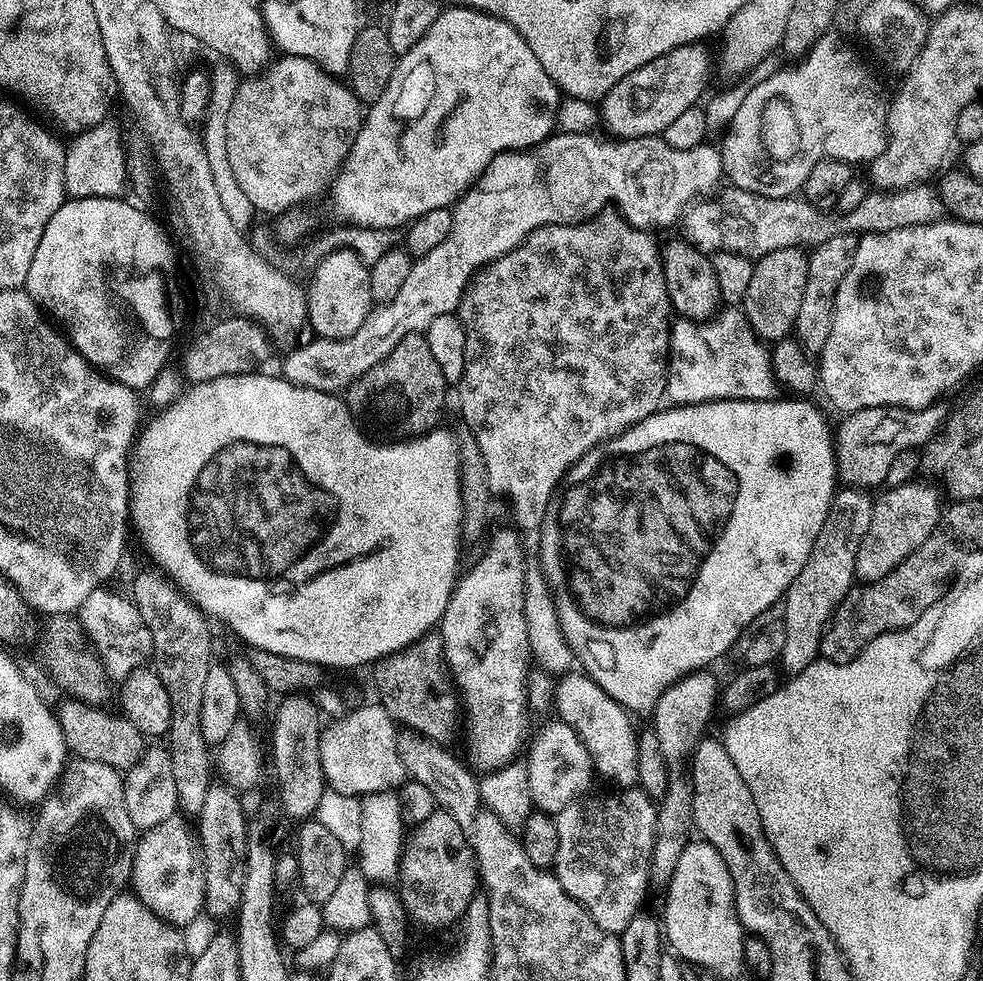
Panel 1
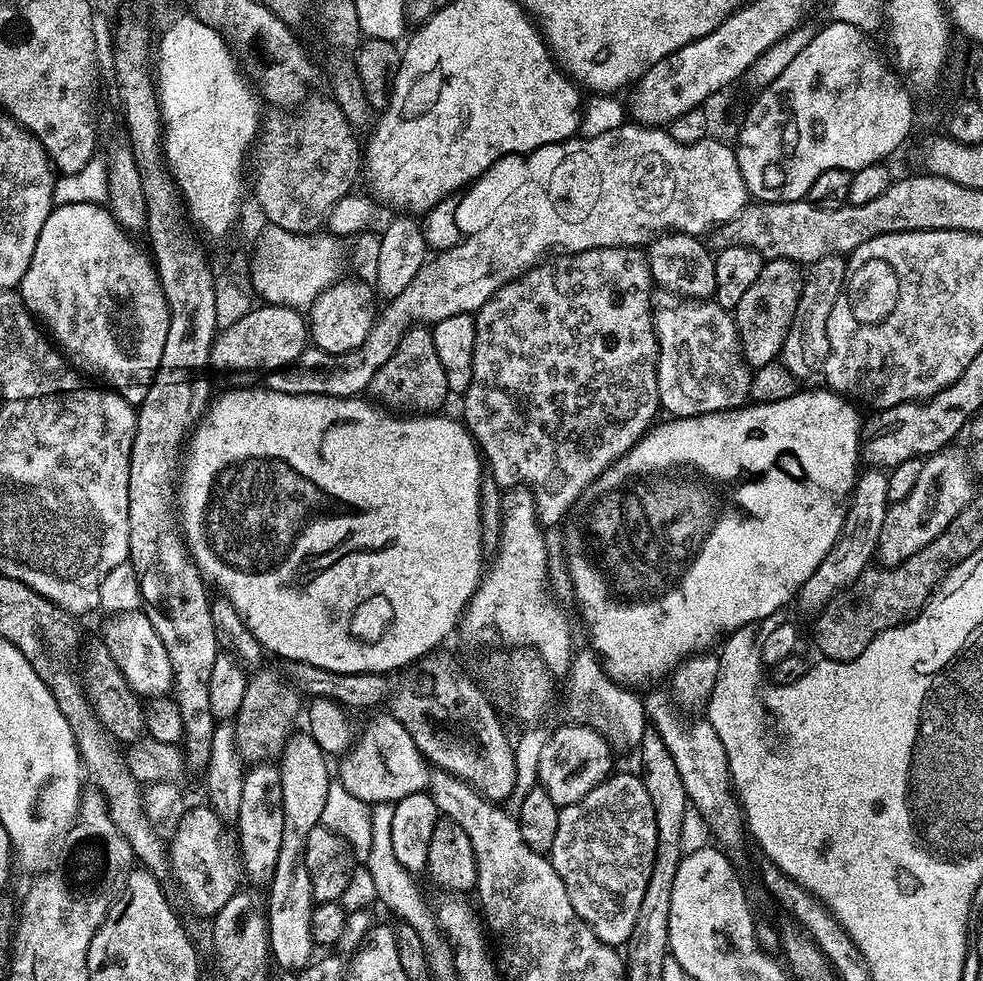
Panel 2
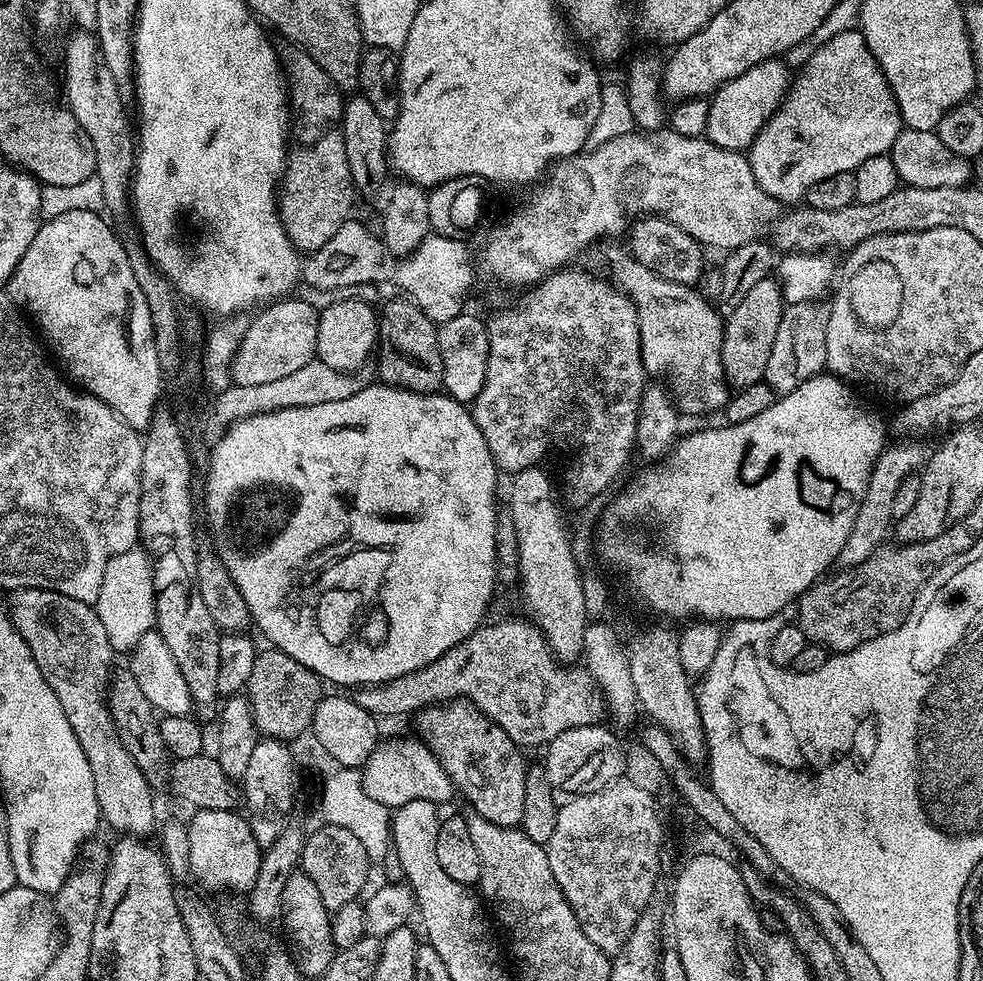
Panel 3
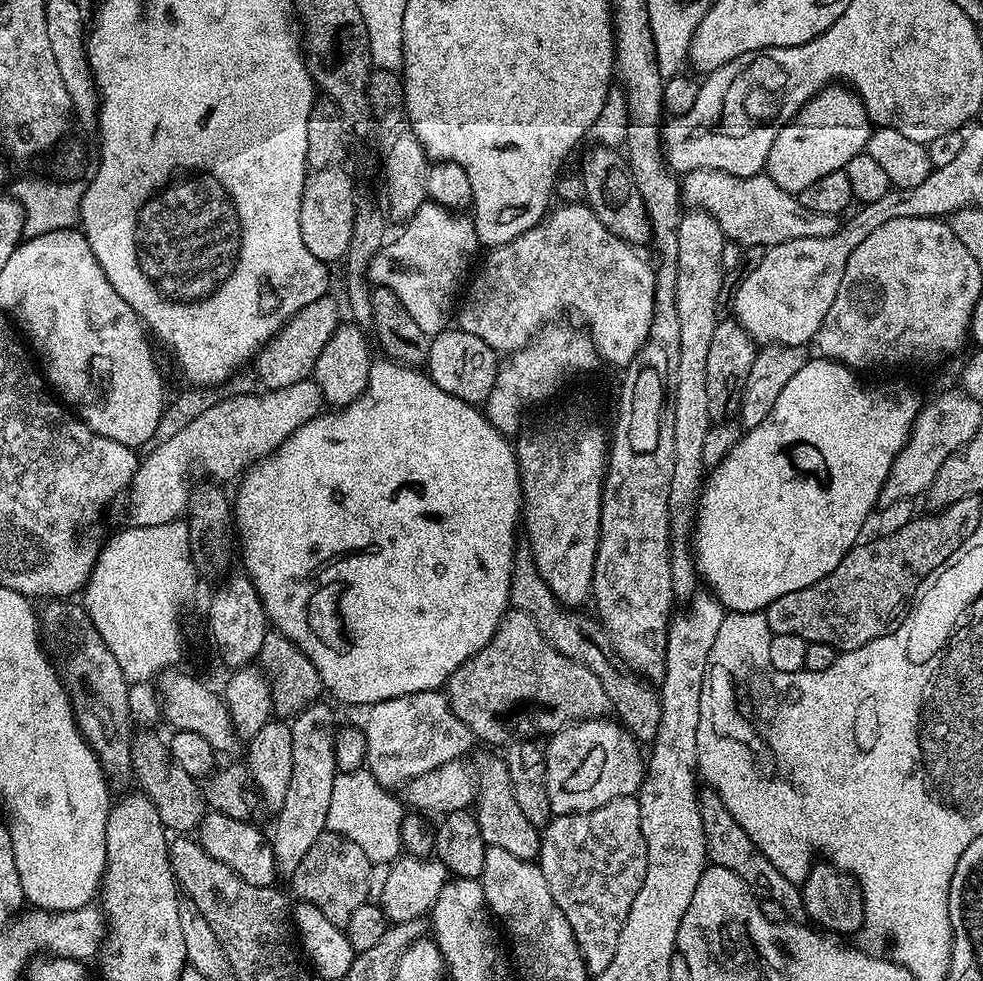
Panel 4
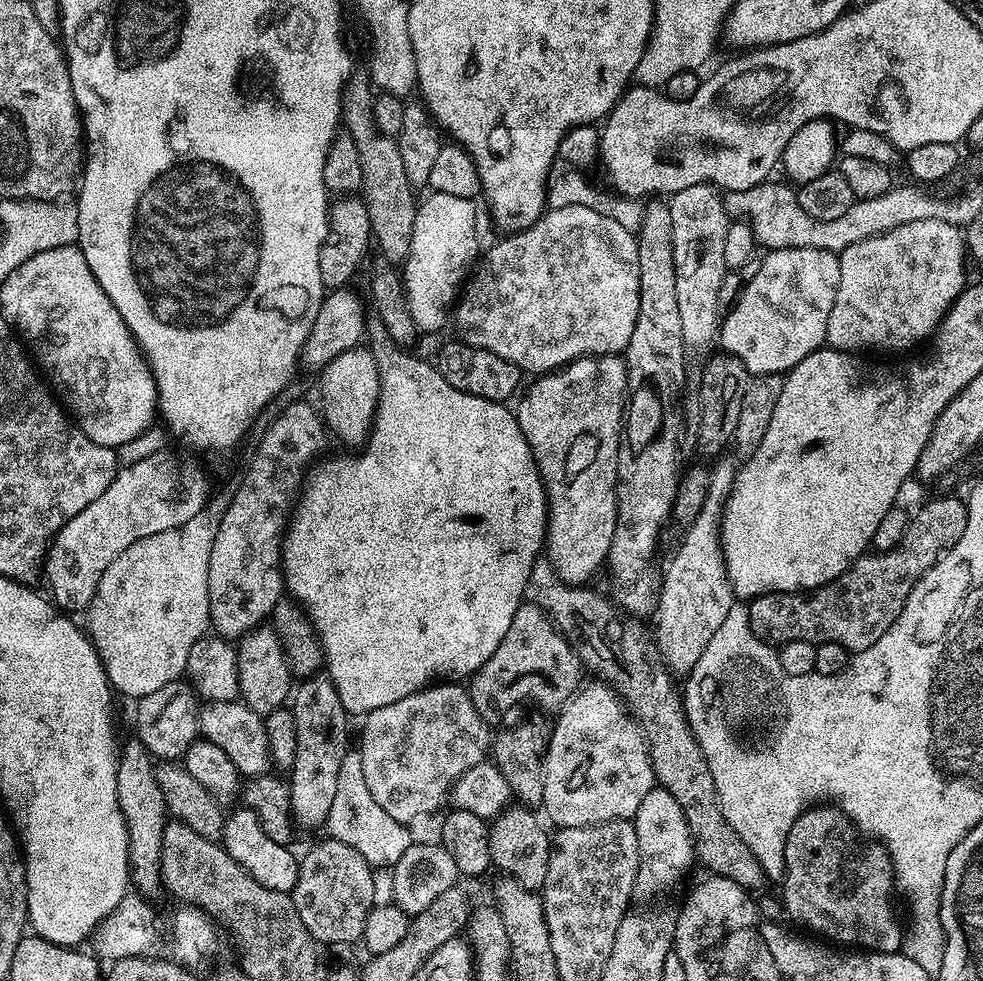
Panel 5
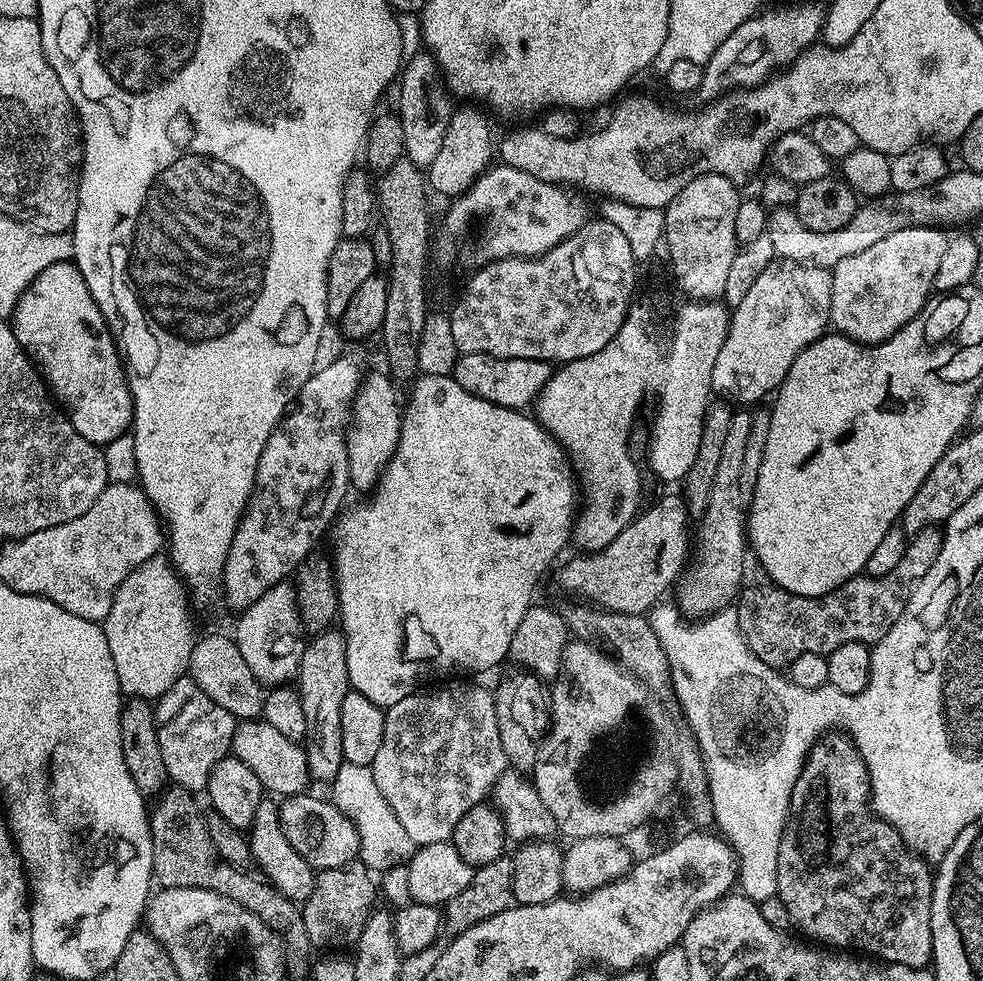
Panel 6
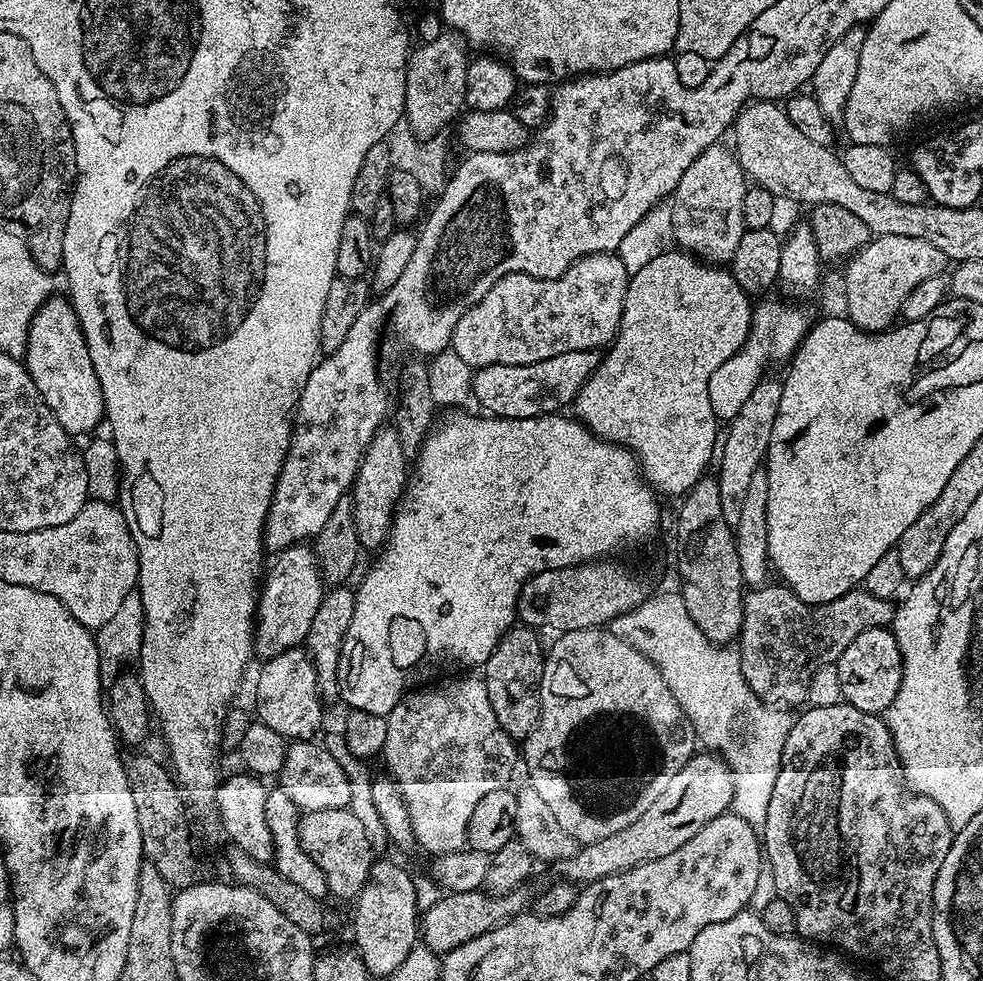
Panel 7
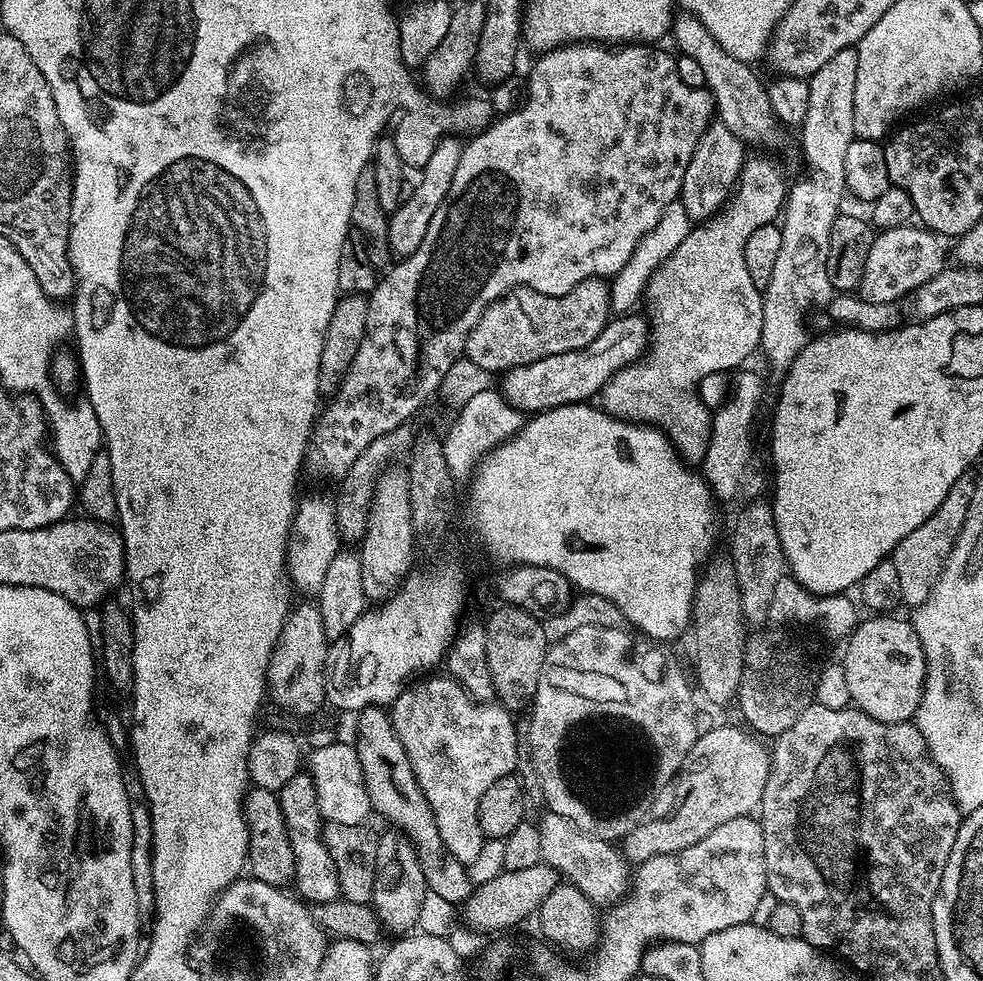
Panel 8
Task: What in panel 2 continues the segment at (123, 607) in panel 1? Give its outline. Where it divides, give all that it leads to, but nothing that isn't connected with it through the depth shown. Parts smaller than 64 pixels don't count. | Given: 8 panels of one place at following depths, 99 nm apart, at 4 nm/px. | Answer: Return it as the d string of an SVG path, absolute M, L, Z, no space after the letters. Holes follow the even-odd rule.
M143 610L118 612L107 617L102 639L106 650L110 650L110 658L118 662L118 670L128 680L130 687L141 698L163 696L172 691L172 667L166 654L166 646L162 646L162 638L158 638L158 630L150 626L150 618Z

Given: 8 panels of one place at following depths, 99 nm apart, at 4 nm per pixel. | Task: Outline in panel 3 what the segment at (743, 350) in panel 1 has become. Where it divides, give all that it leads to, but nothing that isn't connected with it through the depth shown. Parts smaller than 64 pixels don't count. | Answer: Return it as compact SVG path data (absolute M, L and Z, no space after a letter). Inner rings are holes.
M627 251L612 256L612 272L621 292L636 308L640 327L640 356L649 373L665 372L672 379L670 392L681 413L712 412L723 409L730 388L722 370L722 342L725 321L689 285L670 282L642 266Z

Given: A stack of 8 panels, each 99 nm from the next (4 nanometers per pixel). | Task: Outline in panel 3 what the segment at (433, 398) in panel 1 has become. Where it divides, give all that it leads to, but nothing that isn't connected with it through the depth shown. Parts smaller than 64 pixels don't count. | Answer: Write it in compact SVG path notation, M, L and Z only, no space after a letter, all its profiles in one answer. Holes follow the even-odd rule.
M407 298L388 300L384 309L378 312L378 352L380 356L380 376L383 383L394 388L405 388L411 392L441 391L442 358L436 337L437 325L426 318L424 311Z

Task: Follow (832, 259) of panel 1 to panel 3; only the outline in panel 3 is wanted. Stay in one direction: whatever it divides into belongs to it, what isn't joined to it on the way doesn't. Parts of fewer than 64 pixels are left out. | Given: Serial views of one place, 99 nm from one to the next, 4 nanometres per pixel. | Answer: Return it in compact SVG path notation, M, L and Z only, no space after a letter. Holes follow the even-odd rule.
M809 302L785 307L778 334L774 334L774 350L766 362L763 382L776 394L793 392L802 382L821 375L826 368L826 326L830 322L831 303Z

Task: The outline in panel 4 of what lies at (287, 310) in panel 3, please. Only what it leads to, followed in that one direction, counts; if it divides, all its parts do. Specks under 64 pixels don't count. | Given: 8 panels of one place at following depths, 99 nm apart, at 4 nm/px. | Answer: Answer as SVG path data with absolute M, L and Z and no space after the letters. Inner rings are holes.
M325 294L322 298L310 302L310 306L302 306L302 310L298 310L298 314L288 319L280 333L263 345L254 357L256 376L264 383L263 387L271 390L294 386L294 382L309 379L316 371L318 354L326 350L326 342L330 342L341 323L340 308L331 300L331 295Z

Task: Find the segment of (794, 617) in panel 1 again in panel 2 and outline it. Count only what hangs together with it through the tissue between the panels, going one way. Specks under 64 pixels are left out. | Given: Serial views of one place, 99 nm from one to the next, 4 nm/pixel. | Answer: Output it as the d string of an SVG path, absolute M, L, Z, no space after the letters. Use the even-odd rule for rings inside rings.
M880 470L861 471L856 477L856 485L852 487L852 495L848 498L844 533L836 540L830 554L822 558L818 570L814 570L814 574L810 574L810 578L806 578L800 587L798 605L802 611L819 613L829 600L835 600L873 563L878 534L882 532L882 522L888 513L889 503L887 475Z

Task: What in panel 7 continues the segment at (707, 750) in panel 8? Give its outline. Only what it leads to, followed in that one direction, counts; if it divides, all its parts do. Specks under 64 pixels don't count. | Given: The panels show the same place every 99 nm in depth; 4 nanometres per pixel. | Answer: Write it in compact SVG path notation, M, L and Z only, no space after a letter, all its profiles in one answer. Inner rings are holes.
M713 753L703 755L693 755L686 766L682 766L682 770L670 778L662 794L658 794L654 803L641 816L634 818L630 826L618 830L618 834L610 834L610 838L577 847L570 858L555 861L554 868L560 875L557 877L573 886L593 884L595 880L629 872L654 858L666 858L666 854L674 854L678 846L686 846L686 842L690 842L690 838L694 838L702 826L723 815L732 802L733 786L728 768Z

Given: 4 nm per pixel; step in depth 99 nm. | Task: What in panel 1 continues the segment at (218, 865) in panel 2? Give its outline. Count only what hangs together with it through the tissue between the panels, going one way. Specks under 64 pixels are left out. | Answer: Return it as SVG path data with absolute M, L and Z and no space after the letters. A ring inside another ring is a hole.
M180 814L166 818L166 822L147 829L137 839L132 853L131 891L151 912L158 914L160 920L177 926L190 923L204 908L204 873L198 859L198 844L194 839L193 829L191 832L187 823L189 824L189 821Z

